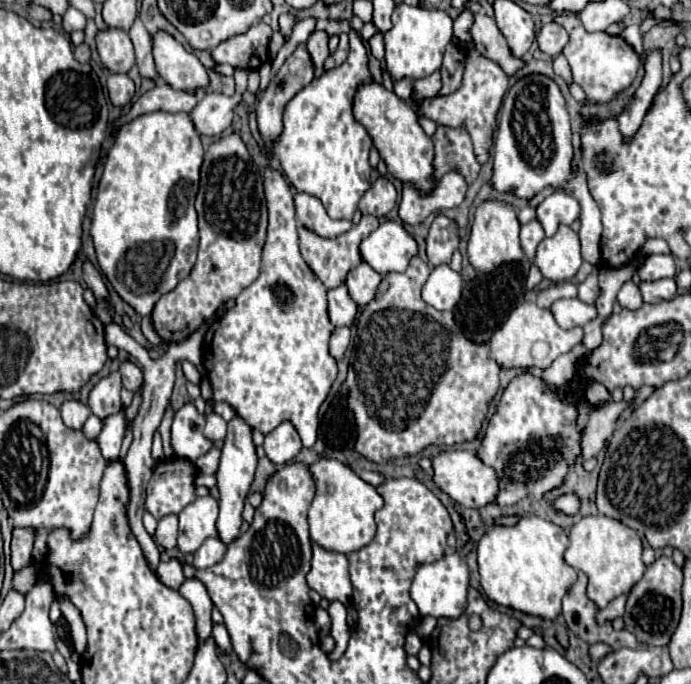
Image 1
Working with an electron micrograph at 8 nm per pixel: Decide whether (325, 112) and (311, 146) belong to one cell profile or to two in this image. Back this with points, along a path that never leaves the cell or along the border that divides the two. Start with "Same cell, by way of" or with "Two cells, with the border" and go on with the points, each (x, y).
Same cell, by way of (319, 129)

